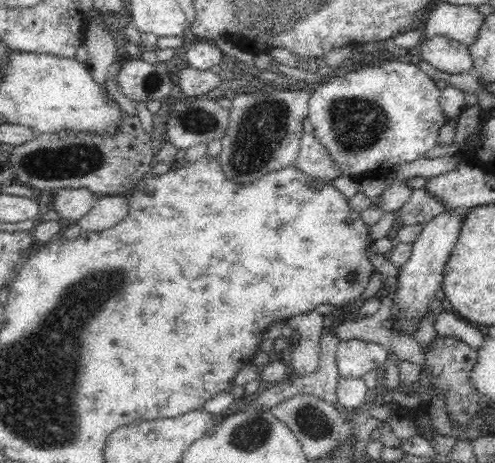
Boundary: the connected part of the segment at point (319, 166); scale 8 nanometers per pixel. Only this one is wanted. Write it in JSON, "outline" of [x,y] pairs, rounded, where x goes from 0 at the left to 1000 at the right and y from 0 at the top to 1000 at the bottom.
{"outline":[[[622,257],[610,259],[610,296],[606,302],[604,337],[594,361],[618,382],[665,384],[683,380],[683,365],[671,356],[667,339],[642,307],[636,307],[630,268]]]}

